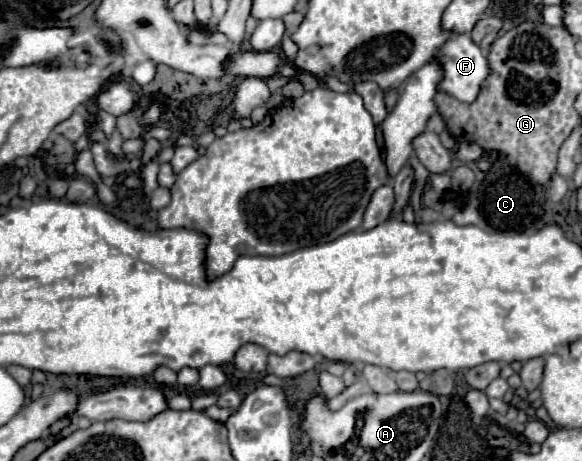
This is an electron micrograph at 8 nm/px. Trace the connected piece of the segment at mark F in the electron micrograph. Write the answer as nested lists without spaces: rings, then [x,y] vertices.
[[[458,34],[446,40],[436,54],[444,66],[444,80],[440,90],[452,94],[460,102],[474,102],[486,76],[490,76],[490,62],[484,50],[472,42],[470,36]]]

